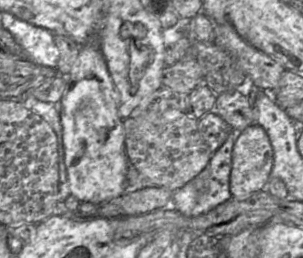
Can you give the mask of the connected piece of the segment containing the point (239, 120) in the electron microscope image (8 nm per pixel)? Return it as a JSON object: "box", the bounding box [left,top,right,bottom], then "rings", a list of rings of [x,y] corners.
{"box":[214,86,254,131],"rings":[[[240,86],[217,95],[214,110],[233,131],[243,131],[254,123],[252,92]]]}

